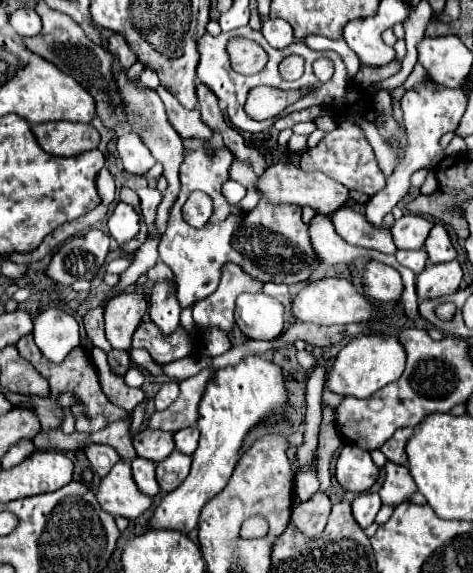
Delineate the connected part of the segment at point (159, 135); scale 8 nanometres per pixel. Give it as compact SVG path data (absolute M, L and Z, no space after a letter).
M119 72L119 76L117 76L117 86L119 86L119 92L121 92L123 102L125 102L127 122L129 122L129 126L131 126L131 130L137 132L137 134L143 138L143 142L147 144L147 148L151 150L151 154L155 156L155 160L161 162L163 168L165 168L163 176L167 178L169 186L167 186L167 190L165 190L165 194L163 194L163 200L161 200L161 204L159 204L159 210L157 210L157 232L163 234L163 232L165 232L165 222L167 222L169 208L171 208L171 204L175 202L177 194L179 194L179 166L181 166L181 162L183 162L183 158L181 158L181 154L183 154L183 140L181 140L181 136L173 130L173 126L169 124L167 114L165 114L165 108L163 108L163 102L159 100L159 96L157 96L155 92L151 92L149 88L141 86L141 84L129 82L127 76L125 76L125 72Z

